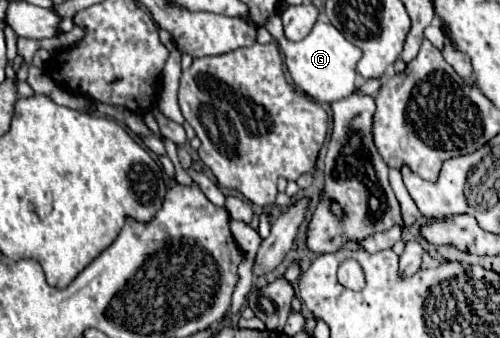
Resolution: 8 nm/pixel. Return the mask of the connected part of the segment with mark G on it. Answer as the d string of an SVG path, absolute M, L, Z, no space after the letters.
M317 21L312 32L300 42L288 42L286 38L278 40L280 52L284 54L286 68L298 88L302 88L316 102L336 102L346 98L356 88L356 64L360 60L360 48L348 42L342 32L338 32L329 21Z

